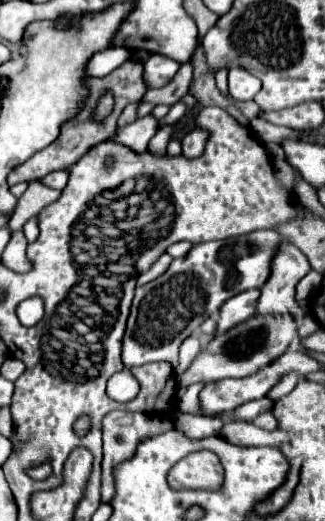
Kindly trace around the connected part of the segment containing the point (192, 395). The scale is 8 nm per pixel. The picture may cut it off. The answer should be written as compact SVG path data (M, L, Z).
M202 382L200 384L192 384L192 386L186 386L186 388L178 388L176 396L178 396L178 408L186 414L202 414L199 407L198 392L202 390Z

